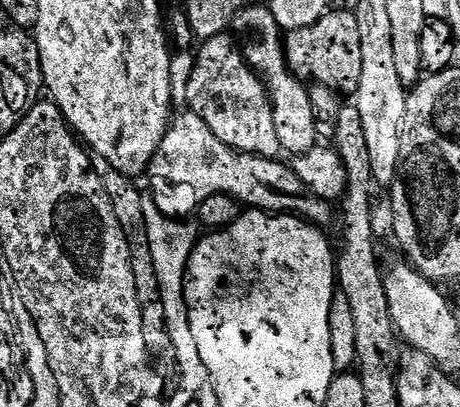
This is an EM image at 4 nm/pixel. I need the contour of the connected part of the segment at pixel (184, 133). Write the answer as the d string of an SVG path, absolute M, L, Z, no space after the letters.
M182 112L171 120L170 129L148 170L148 177L154 180L152 196L164 215L187 218L197 212L205 199L223 193L254 211L293 215L311 225L326 227L330 221L331 202L306 188L289 164L281 165L281 160L269 157L253 157L251 153L237 153L212 135L208 123L204 123L200 115Z

